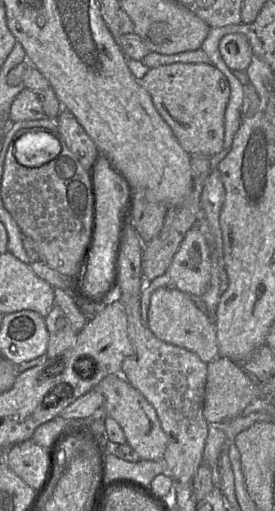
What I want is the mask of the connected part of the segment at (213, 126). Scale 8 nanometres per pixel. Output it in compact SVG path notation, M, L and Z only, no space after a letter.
M183 62L160 65L150 68L139 81L187 153L211 157L224 148L225 110L230 87L227 78L216 66L212 63Z

